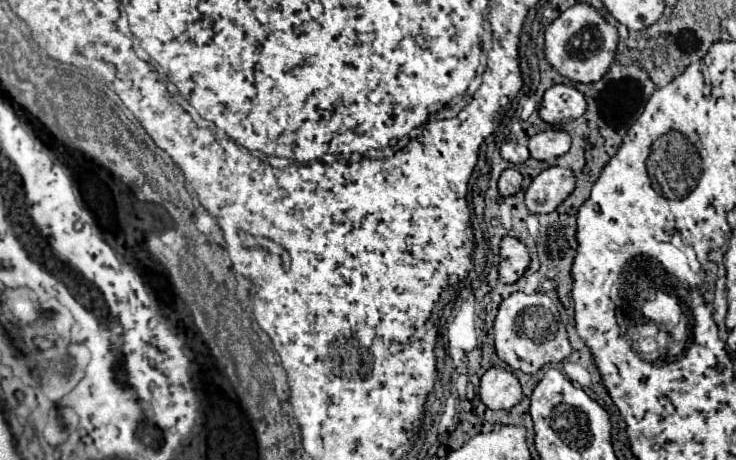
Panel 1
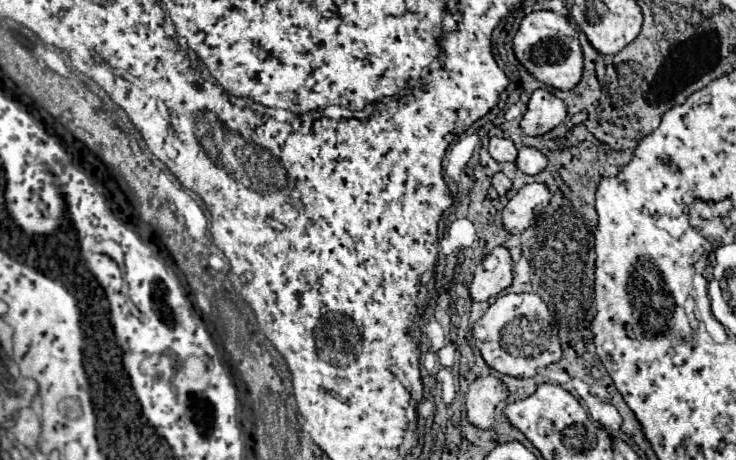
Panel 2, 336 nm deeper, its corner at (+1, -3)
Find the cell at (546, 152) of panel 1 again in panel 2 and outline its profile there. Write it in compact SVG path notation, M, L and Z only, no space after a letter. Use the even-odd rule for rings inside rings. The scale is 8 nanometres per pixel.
M521 148L519 156L515 160L515 166L525 174L535 176L547 168L547 156L543 152L539 152L537 148Z

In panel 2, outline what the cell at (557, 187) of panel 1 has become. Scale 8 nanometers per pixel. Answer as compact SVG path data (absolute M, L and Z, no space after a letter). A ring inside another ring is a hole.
M533 182L523 186L503 208L503 224L511 234L519 234L535 224L537 208L547 206L551 192L545 184Z

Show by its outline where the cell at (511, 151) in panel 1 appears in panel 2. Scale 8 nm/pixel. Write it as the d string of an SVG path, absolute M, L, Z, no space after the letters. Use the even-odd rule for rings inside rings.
M491 138L487 150L497 162L515 162L517 158L517 148L509 138Z

